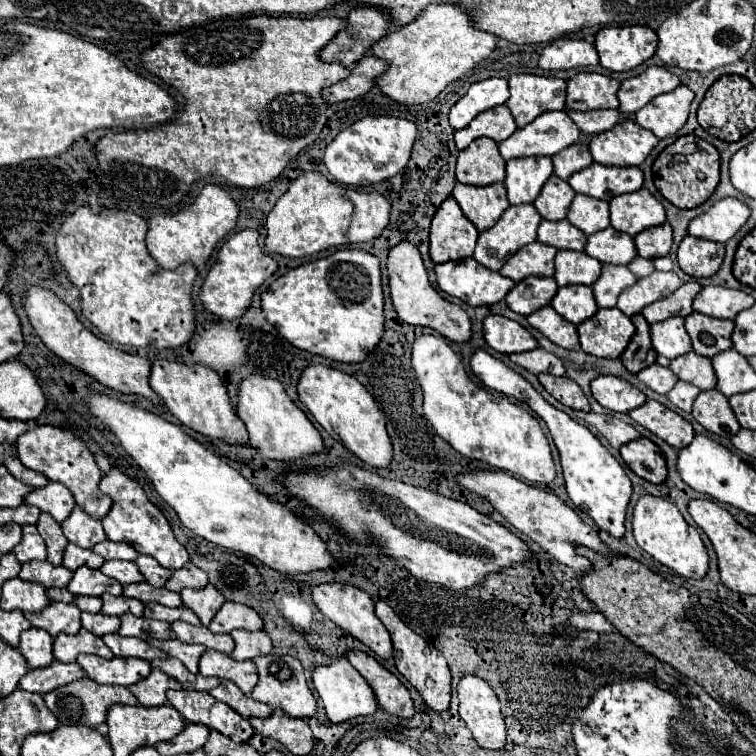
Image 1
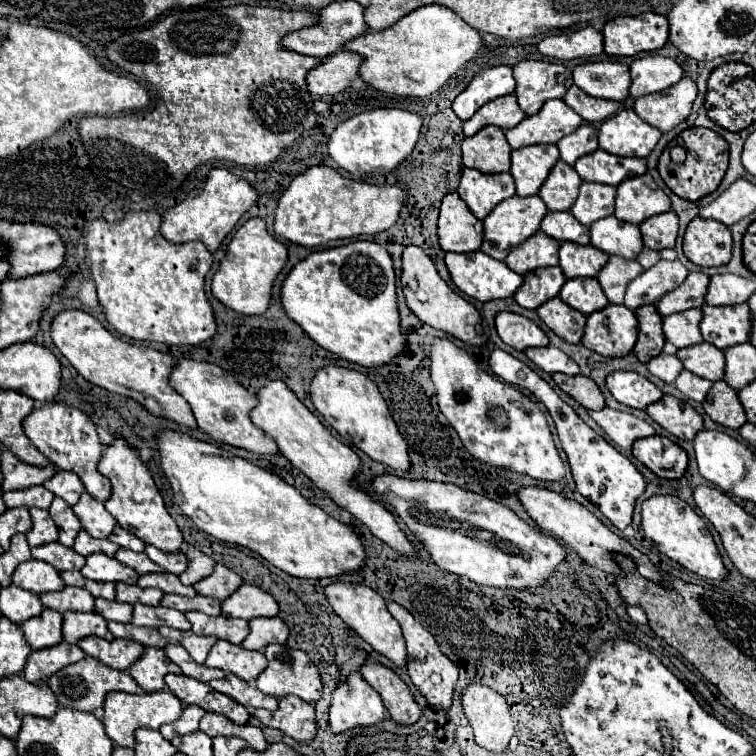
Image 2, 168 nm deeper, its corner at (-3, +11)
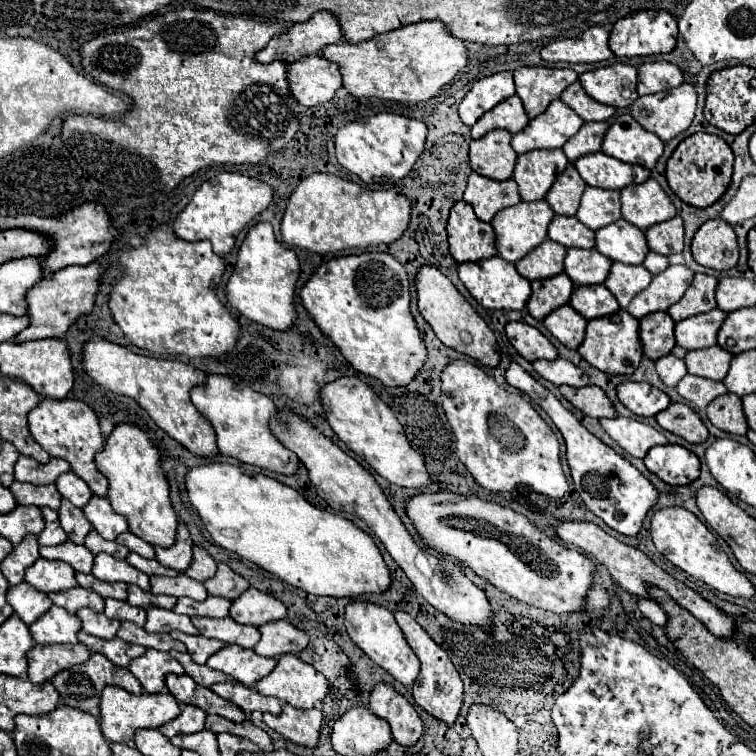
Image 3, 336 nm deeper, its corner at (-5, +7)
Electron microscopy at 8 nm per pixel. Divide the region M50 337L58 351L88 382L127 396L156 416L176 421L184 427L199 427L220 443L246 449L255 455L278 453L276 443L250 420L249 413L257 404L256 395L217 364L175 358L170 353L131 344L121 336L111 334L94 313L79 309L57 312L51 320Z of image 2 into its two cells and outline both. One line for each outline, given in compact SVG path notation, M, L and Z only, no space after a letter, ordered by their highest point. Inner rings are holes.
M79 309L57 312L51 320L50 337L58 351L88 382L109 392L127 396L130 401L143 404L156 416L197 429L190 405L168 383L170 371L177 361L170 353L131 344L121 336L111 334L94 313L88 314Z
M178 357L170 371L168 383L190 405L197 427L214 440L246 449L255 455L276 454L276 443L261 432L250 420L249 413L256 407L256 395L248 392L234 377L217 364Z

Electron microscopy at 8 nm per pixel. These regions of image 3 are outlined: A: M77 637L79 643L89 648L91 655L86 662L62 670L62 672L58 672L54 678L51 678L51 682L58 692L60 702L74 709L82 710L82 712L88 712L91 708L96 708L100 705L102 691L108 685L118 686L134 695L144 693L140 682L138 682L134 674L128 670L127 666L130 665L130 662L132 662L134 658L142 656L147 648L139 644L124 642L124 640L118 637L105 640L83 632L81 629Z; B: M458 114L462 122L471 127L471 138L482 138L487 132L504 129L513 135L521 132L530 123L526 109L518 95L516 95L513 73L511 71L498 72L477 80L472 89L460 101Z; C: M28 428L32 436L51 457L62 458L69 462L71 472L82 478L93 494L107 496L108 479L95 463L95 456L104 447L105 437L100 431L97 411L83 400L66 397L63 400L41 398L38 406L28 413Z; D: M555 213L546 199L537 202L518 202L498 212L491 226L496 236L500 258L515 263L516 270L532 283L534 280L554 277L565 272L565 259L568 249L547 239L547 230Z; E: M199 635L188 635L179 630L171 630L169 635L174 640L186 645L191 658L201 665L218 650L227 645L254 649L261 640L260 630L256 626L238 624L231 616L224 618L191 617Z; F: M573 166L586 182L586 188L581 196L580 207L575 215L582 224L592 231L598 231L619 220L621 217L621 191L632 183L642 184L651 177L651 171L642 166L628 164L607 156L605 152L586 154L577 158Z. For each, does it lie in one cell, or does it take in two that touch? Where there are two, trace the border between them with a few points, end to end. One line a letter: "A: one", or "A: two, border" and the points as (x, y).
A: two, border (91, 653), (97, 651), (116, 665), (126, 667)
B: two, border (515, 95), (511, 95), (496, 103), (470, 126)
C: one
D: two, border (546, 238), (530, 250), (515, 263)
E: two, border (199, 635), (221, 639), (227, 644)
F: two, border (587, 185), (618, 189), (620, 191)

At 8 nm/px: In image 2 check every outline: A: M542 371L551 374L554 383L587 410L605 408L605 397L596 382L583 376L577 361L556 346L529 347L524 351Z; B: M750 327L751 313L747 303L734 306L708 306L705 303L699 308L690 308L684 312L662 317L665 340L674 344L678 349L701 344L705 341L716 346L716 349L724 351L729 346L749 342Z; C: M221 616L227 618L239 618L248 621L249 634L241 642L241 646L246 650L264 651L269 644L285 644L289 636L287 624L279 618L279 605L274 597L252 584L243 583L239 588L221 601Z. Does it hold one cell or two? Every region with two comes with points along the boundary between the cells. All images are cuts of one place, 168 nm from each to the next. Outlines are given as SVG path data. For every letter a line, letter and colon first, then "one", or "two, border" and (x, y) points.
A: two, border (550, 373), (553, 371), (570, 375), (580, 373)
B: two, border (701, 307), (702, 315), (698, 325), (704, 340)
C: two, border (278, 615), (252, 617), (249, 621)

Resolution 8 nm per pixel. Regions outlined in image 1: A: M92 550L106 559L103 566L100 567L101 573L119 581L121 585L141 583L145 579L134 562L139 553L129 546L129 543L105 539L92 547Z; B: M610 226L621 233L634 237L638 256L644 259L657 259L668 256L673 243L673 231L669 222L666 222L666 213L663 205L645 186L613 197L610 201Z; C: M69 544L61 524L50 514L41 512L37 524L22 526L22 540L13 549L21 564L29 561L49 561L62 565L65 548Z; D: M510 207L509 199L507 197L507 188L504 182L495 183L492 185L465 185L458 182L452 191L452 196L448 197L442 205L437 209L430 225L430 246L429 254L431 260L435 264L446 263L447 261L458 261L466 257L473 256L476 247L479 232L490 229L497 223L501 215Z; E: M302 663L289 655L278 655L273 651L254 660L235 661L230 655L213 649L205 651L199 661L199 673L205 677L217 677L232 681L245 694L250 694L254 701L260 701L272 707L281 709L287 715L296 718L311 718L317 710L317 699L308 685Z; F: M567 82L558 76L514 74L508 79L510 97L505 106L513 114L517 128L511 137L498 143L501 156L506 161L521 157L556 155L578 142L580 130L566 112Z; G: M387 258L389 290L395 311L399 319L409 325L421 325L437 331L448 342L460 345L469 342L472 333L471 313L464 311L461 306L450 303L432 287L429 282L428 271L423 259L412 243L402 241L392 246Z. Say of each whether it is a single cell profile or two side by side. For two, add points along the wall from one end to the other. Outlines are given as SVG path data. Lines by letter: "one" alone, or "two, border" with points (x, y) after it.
A: two, border (106, 560), (121, 559), (133, 562)
B: two, border (665, 222), (645, 228), (635, 237)
C: two, border (36, 524), (36, 529), (45, 544), (47, 559)
D: two, border (452, 195), (462, 213), (480, 231)
E: two, border (254, 660), (257, 669), (257, 681), (250, 694)
F: two, border (565, 110), (558, 109), (542, 112), (526, 125), (518, 128)
G: one

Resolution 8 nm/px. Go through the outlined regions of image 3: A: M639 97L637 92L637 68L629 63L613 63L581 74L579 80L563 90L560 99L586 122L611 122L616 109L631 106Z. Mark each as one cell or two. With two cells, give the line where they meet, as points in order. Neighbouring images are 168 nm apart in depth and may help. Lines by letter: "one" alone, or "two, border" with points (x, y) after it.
A: two, border (579, 80), (583, 89), (594, 99), (617, 108)

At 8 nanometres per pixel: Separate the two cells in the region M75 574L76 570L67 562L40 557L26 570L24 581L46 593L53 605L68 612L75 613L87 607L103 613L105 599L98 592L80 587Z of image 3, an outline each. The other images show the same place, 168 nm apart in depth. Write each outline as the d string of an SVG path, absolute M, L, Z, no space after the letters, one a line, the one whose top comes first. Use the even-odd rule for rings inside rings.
M40 557L26 570L24 581L47 595L75 588L75 574L76 570L67 562Z
M77 585L75 588L62 592L50 592L47 594L53 605L62 607L68 612L75 613L81 608L87 607L94 612L103 613L105 610L105 599L94 592Z

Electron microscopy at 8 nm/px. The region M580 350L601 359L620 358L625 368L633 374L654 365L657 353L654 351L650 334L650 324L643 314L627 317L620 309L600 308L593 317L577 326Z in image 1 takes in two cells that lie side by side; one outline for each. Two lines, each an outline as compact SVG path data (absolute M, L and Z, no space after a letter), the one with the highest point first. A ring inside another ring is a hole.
M600 308L577 330L580 350L601 359L617 359L633 338L635 325L620 309Z
M643 314L633 315L630 318L635 325L635 334L620 359L629 372L637 374L645 367L654 365L658 355L652 345L650 324L645 320Z

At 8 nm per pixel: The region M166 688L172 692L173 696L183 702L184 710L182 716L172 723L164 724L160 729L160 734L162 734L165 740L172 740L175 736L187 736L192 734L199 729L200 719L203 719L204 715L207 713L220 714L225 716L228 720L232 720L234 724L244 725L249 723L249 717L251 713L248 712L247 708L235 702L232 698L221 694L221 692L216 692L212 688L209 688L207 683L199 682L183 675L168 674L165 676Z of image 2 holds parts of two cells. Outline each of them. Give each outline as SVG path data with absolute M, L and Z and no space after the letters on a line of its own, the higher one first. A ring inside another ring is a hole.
M168 674L165 676L166 688L173 696L183 702L183 705L195 705L204 708L207 713L220 714L234 724L249 723L251 713L247 708L235 702L232 698L209 688L207 683L199 682L183 675Z
M185 705L182 716L172 723L164 724L160 729L165 740L172 740L175 736L187 736L199 729L200 719L203 719L207 712L204 708L195 705Z

